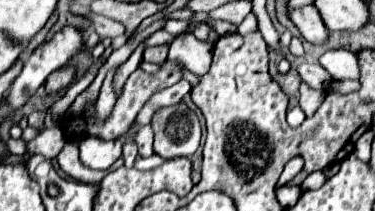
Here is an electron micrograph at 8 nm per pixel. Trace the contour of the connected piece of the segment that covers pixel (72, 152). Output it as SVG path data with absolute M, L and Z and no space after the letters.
M71 142L65 144L65 148L59 152L57 162L71 178L81 180L81 182L101 182L103 176L107 174L107 172L99 172L99 170L83 166L79 162L79 148L75 144L71 144Z

